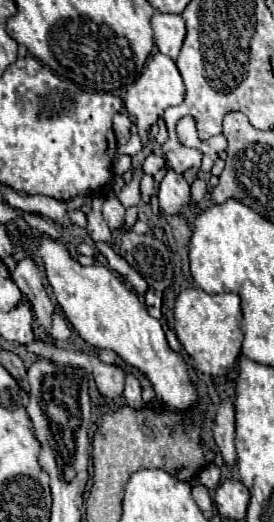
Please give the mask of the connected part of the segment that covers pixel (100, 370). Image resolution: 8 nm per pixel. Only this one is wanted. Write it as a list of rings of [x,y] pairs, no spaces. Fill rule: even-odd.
[[[40,340],[30,342],[26,346],[34,354],[50,358],[56,364],[72,364],[72,366],[78,366],[78,368],[86,370],[88,374],[92,374],[92,378],[94,378],[102,396],[116,398],[124,390],[124,372],[118,366],[100,362],[98,356],[90,356],[90,354],[84,354],[84,352],[72,352],[72,350],[60,350],[56,346],[44,344]]]

